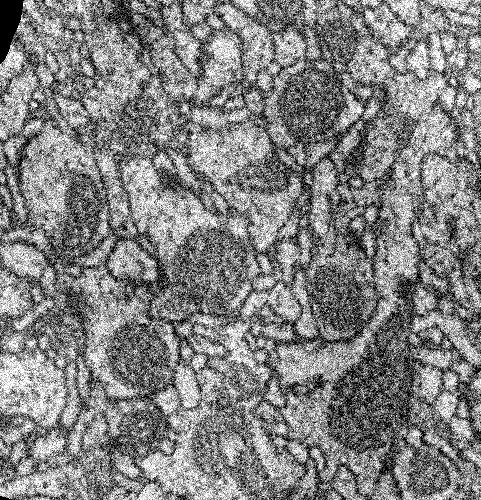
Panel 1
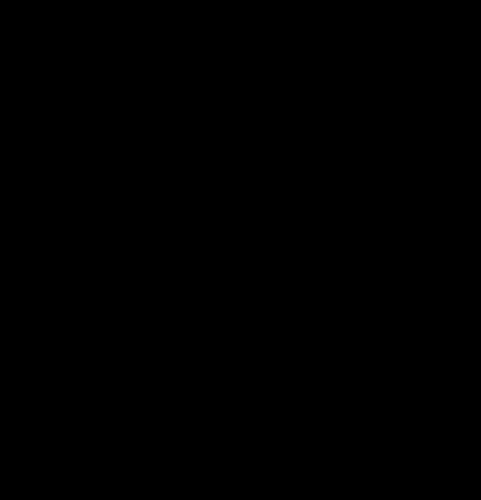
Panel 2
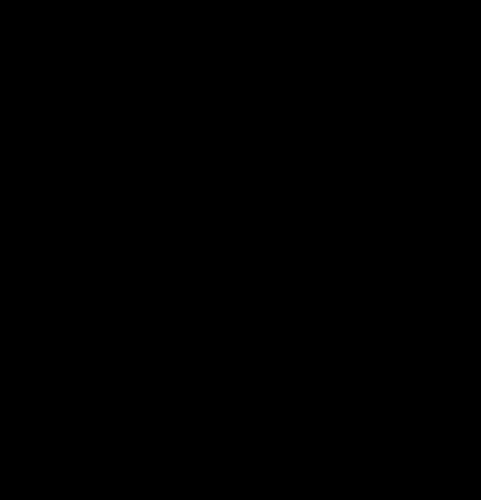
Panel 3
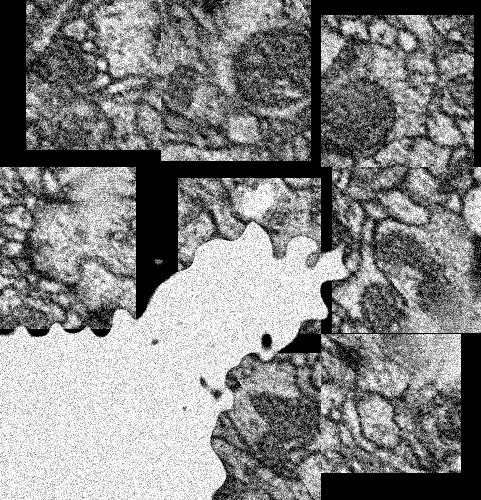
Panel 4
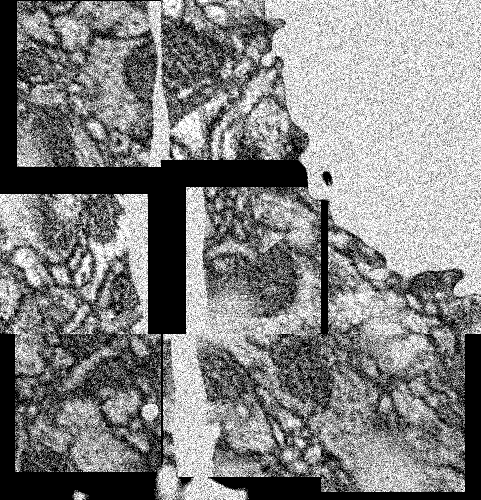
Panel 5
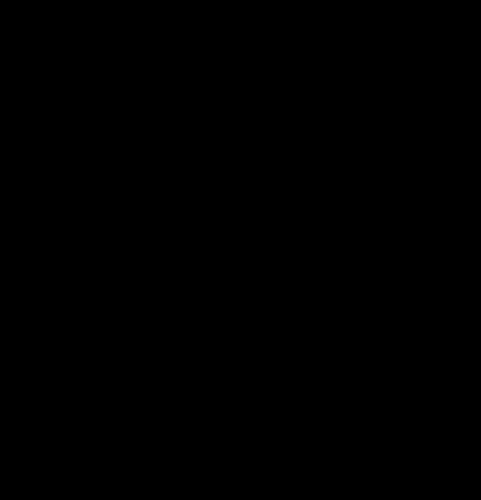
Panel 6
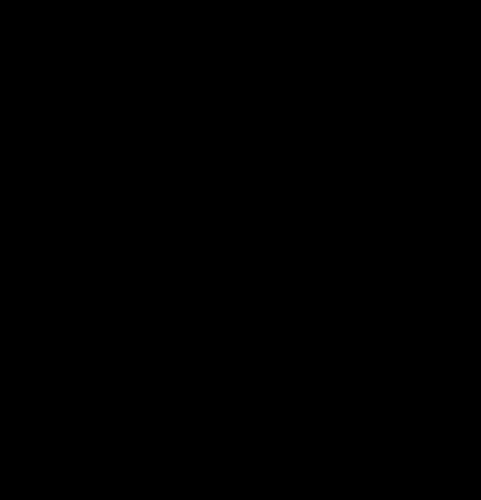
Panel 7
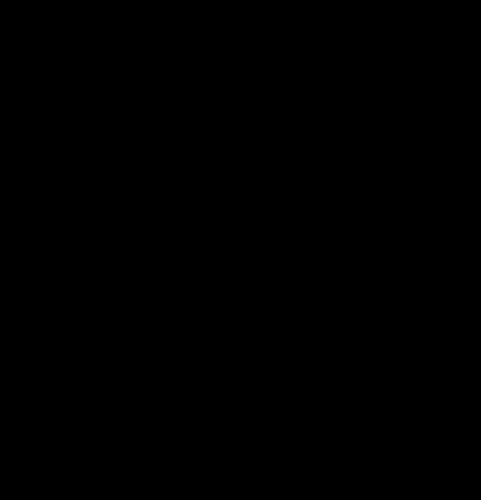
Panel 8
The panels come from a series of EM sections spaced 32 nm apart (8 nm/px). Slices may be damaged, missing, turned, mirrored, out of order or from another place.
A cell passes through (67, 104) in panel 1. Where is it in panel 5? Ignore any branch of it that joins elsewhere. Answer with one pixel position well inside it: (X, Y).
(288, 421)

